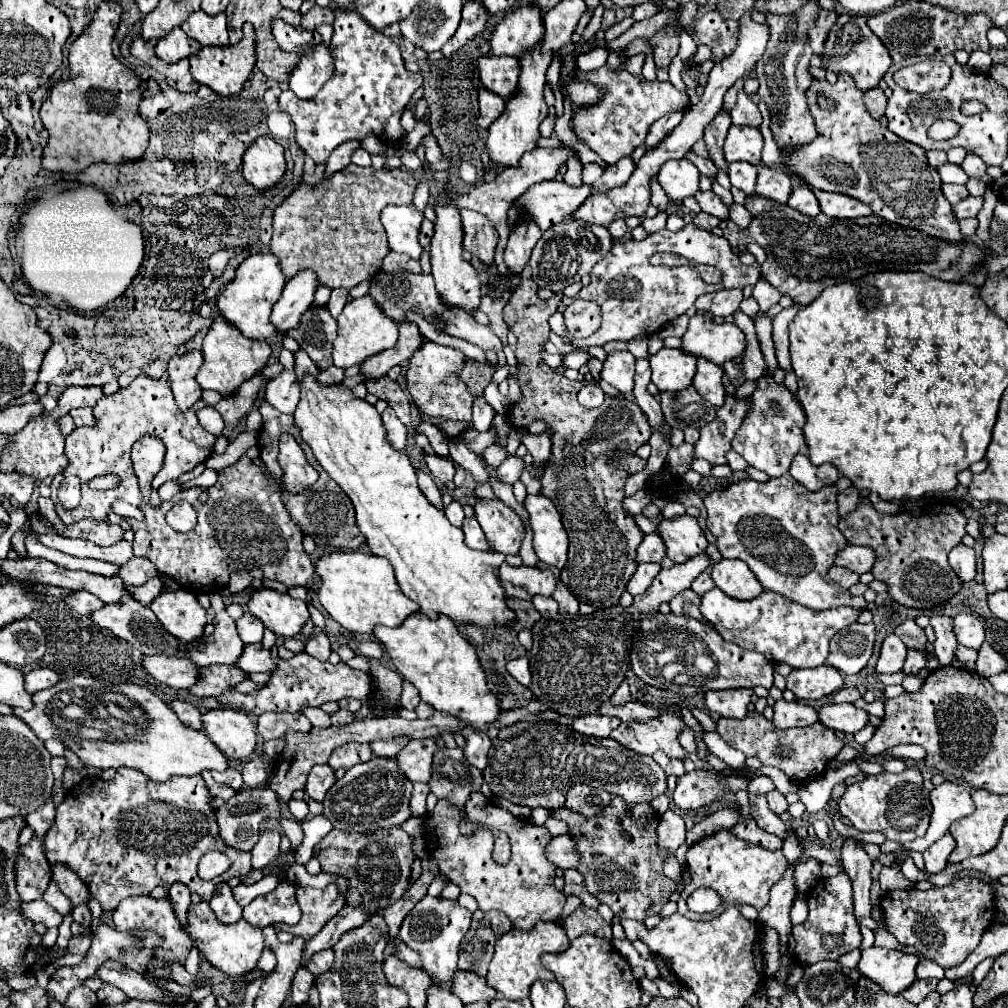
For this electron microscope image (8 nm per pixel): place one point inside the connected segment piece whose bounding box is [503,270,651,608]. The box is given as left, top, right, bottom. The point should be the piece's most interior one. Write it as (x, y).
(603, 538)

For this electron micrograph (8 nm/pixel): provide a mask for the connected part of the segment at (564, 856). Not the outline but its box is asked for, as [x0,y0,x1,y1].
[545,834,577,870]

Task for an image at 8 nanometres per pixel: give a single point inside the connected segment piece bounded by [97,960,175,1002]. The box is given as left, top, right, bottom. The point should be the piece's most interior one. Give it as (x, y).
(132, 983)

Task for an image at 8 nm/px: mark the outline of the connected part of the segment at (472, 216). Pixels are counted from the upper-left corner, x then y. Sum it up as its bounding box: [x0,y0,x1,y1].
[461,210,499,264]

